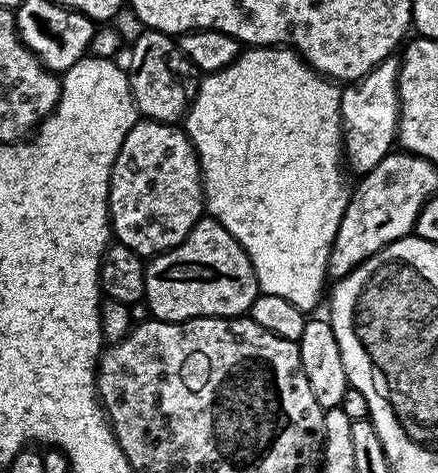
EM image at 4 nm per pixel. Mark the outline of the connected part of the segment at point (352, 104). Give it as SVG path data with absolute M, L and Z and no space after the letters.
M396 56L383 59L367 75L341 89L341 147L343 161L357 175L372 171L394 148L399 119L397 76L400 60Z

